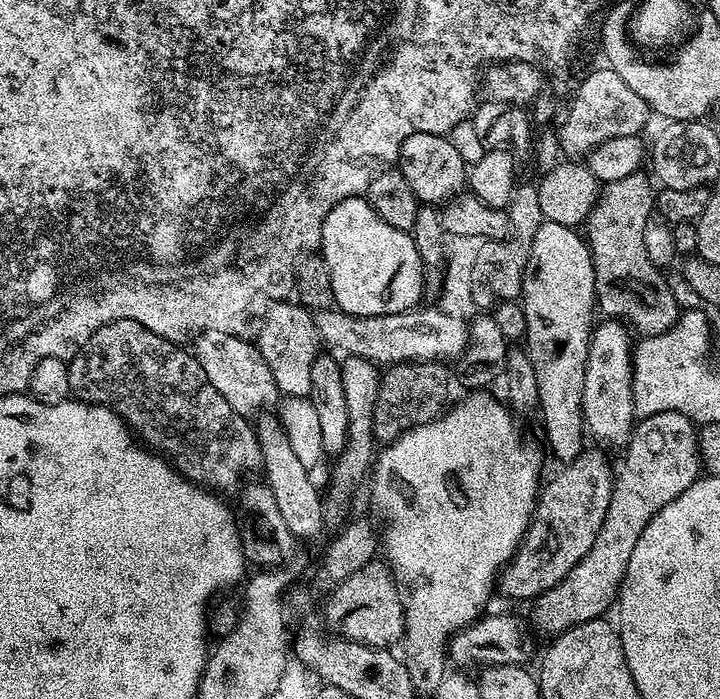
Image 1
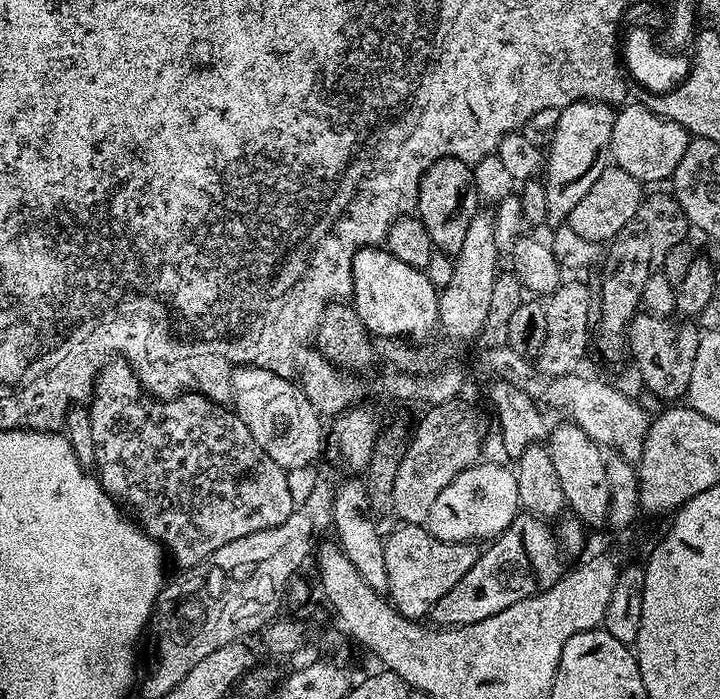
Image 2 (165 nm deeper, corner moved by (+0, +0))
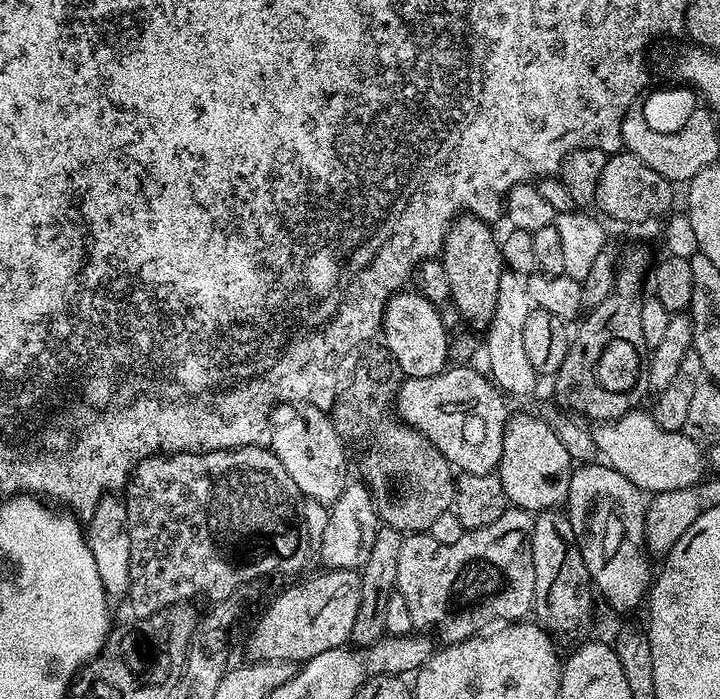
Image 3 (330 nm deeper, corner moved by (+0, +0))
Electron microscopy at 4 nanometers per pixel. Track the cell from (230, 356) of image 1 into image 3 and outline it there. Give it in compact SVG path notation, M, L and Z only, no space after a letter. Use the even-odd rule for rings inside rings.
M314 403L276 405L270 417L270 447L278 462L286 466L286 474L294 478L301 497L331 506L340 498L346 483L344 477L345 441L332 425L332 417Z

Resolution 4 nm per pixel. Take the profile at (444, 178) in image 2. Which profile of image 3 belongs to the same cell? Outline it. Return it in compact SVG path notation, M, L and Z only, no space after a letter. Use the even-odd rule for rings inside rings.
M461 214L453 220L444 239L442 263L446 278L450 281L451 303L456 305L463 323L469 329L484 330L494 318L495 302L498 299L498 282L506 271L501 241L491 232L489 221L480 220L471 214Z

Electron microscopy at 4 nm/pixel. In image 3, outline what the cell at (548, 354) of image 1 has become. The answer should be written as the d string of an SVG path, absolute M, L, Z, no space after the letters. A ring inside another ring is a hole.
M593 462L573 467L566 515L585 560L589 581L616 612L632 612L639 604L641 607L654 579L654 564L652 568L644 542L645 507L645 493L610 465Z

